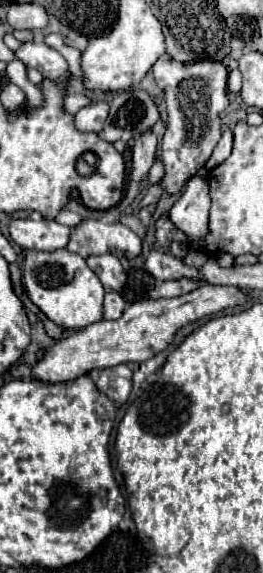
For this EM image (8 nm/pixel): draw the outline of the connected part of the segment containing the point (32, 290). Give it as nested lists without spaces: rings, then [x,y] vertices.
[[[24,249],[20,271],[22,271],[22,285],[30,301],[58,327],[84,329],[102,319],[104,287],[80,255],[74,255],[68,249],[58,249],[50,253]]]

